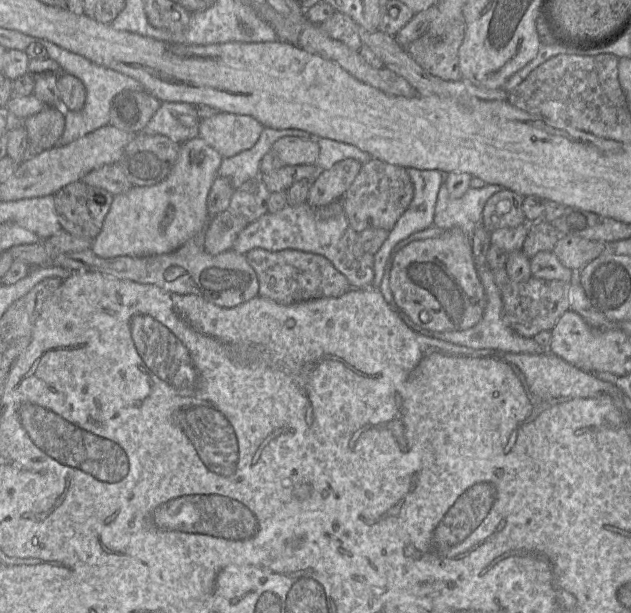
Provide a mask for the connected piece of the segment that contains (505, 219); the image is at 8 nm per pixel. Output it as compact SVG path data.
M509 189L493 194L486 202L481 225L489 232L501 228L514 228L526 221L523 212L524 196Z

